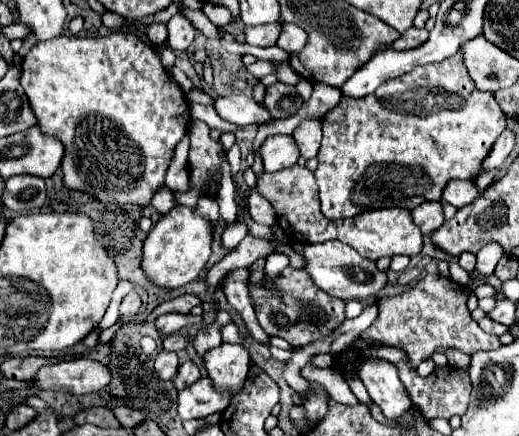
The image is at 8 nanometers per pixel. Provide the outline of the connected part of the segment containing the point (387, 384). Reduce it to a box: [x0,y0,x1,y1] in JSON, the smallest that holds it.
[358,358,410,420]

